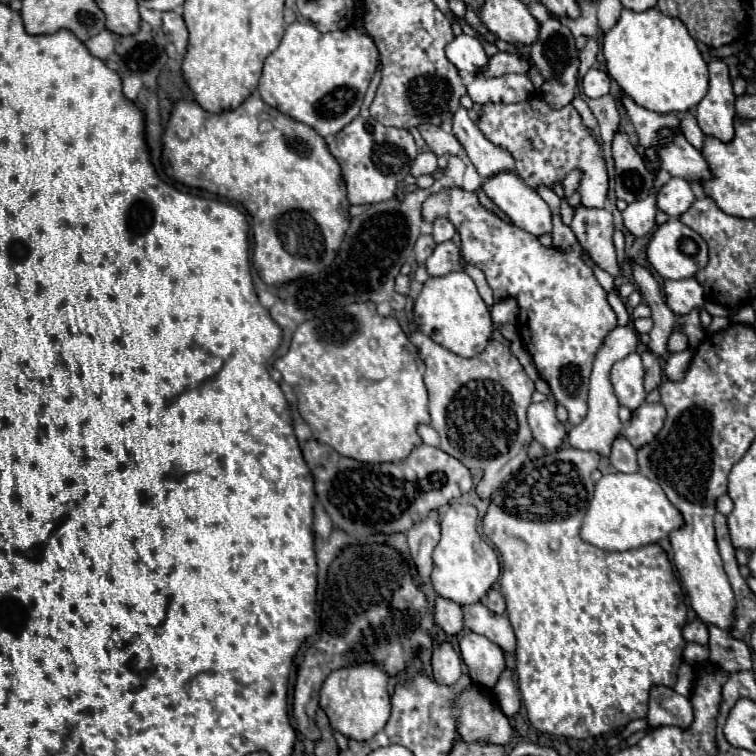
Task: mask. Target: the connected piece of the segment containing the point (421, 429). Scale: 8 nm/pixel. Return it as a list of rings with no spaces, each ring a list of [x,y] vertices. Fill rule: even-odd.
[[[425,423],[417,425],[417,433],[421,435],[423,443],[433,445],[433,447],[437,447],[437,445],[439,445],[439,435],[437,435],[437,431],[435,431],[431,425],[425,425]]]

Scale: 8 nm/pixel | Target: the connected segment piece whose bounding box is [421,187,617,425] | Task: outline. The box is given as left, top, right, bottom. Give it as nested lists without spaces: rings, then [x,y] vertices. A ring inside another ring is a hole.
[[[451,187],[445,191],[439,191],[437,195],[431,195],[421,205],[423,221],[433,223],[439,217],[449,219],[461,237],[461,253],[467,263],[473,263],[479,267],[489,287],[493,289],[495,301],[513,297],[519,305],[519,321],[517,331],[521,341],[525,343],[529,355],[533,357],[533,363],[541,375],[551,387],[551,393],[559,405],[563,405],[569,411],[569,423],[579,425],[587,413],[587,389],[589,389],[589,375],[593,367],[593,359],[597,351],[601,349],[605,337],[613,327],[617,327],[617,317],[607,303],[607,291],[599,285],[595,279],[591,267],[587,267],[581,261],[581,247],[579,243],[571,245],[567,251],[559,251],[555,247],[543,247],[535,235],[529,235],[527,231],[503,221],[499,215],[485,209],[477,193],[469,193],[459,187]]]

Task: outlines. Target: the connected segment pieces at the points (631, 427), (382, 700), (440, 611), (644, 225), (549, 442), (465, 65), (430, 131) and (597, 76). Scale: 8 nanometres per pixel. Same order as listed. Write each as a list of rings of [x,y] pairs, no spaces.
[[[643,403],[633,411],[631,421],[623,427],[623,435],[633,447],[649,443],[665,423],[665,407],[661,403]]]
[[[357,663],[353,667],[341,667],[331,671],[321,687],[321,709],[327,713],[331,727],[341,731],[345,737],[369,741],[385,727],[391,713],[387,685],[389,677],[381,663]]]
[[[435,599],[435,623],[449,635],[455,637],[463,631],[463,613],[461,607],[449,599]]]
[[[653,189],[647,199],[627,205],[627,209],[623,211],[623,223],[635,237],[645,237],[649,231],[655,229],[655,213],[657,213],[655,195],[657,189]]]
[[[551,399],[531,403],[527,409],[527,423],[533,439],[539,441],[549,453],[557,451],[567,435],[563,423],[555,417],[555,403]]]
[[[457,35],[447,47],[445,47],[447,59],[459,69],[459,71],[467,71],[471,75],[477,75],[479,69],[483,69],[487,65],[487,55],[483,51],[483,45],[477,37],[471,35]]]
[[[423,123],[417,129],[435,155],[461,155],[463,153],[463,147],[453,133],[445,133],[443,129],[433,127],[431,123]]]
[[[589,69],[587,75],[583,77],[583,93],[591,99],[597,99],[597,97],[603,97],[609,93],[609,75],[601,69]]]

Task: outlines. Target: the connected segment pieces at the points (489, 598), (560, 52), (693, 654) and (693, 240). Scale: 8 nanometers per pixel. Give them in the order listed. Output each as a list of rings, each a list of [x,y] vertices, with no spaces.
[[[489,589],[487,591],[487,595],[485,595],[485,605],[487,605],[487,609],[489,611],[493,611],[493,613],[505,613],[505,599],[503,599],[503,595],[497,591],[497,589]]]
[[[549,17],[547,21],[543,21],[539,25],[539,37],[531,45],[531,63],[545,77],[545,83],[541,87],[541,93],[545,97],[545,101],[555,109],[561,109],[561,107],[569,105],[571,99],[575,97],[575,91],[577,91],[579,51],[575,49],[575,37],[571,35],[571,31],[565,25],[559,23],[559,19]]]
[[[687,643],[685,647],[685,663],[701,663],[709,659],[709,647],[705,645],[697,645],[697,643]]]
[[[669,219],[659,225],[647,243],[647,261],[663,279],[685,279],[693,277],[707,265],[707,245],[693,229],[683,225],[679,219]]]

